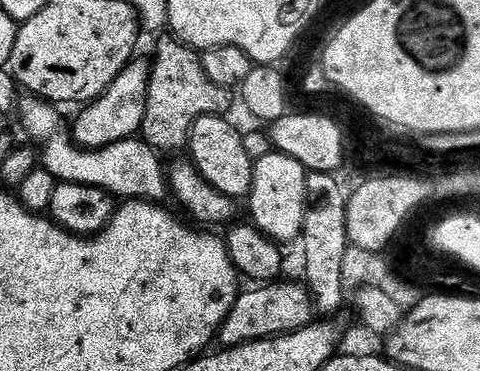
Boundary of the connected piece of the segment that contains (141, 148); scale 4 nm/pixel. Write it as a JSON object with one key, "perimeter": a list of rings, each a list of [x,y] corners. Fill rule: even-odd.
{"perimeter":[[[22,95],[16,101],[16,114],[22,120],[26,133],[42,141],[41,168],[48,170],[56,181],[72,181],[82,185],[100,186],[101,189],[122,199],[160,201],[168,193],[168,181],[164,165],[158,162],[159,154],[141,136],[125,137],[111,145],[99,145],[97,149],[79,148],[70,136],[62,117],[51,102],[33,95]]]}

